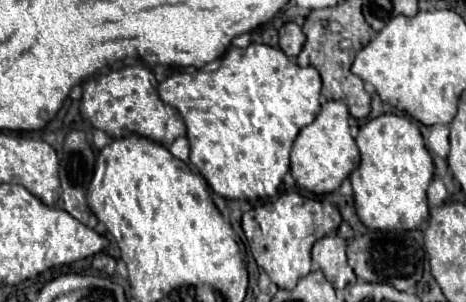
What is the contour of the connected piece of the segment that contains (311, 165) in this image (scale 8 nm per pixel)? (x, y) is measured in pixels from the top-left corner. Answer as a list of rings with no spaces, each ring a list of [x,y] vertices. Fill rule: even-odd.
[[[341,100],[321,104],[317,118],[299,130],[291,148],[291,176],[301,188],[321,196],[335,190],[359,166],[359,148],[349,132],[349,110]]]

